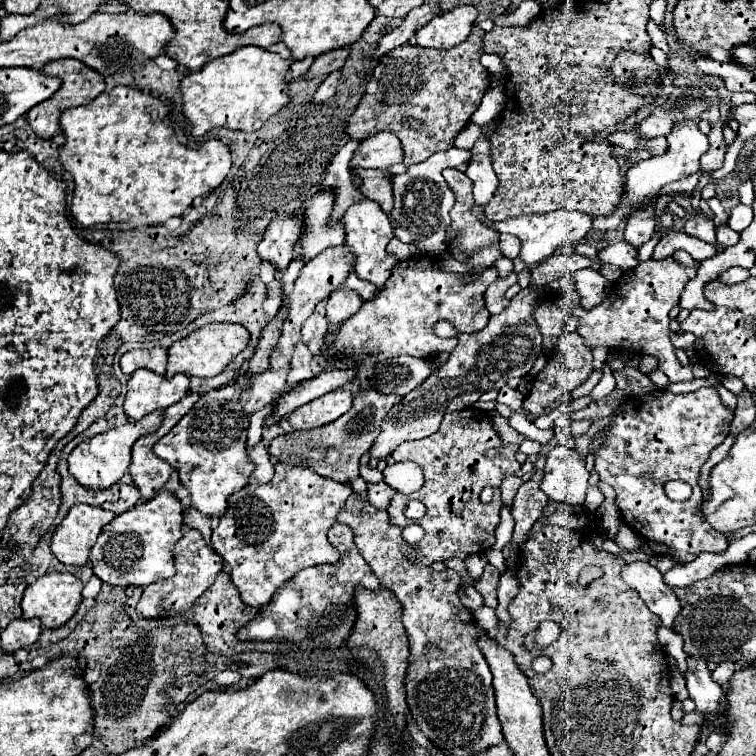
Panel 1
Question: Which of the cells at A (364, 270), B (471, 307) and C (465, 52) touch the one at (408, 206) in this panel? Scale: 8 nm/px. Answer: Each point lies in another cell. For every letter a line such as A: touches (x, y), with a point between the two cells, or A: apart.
A: touches (391, 226)
B: touches (429, 254)
C: touches (430, 156)

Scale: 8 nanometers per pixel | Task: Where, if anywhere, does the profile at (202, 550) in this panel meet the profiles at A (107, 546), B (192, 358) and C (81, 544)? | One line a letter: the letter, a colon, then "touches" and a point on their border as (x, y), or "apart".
A: touches (173, 563)
B: apart
C: apart

